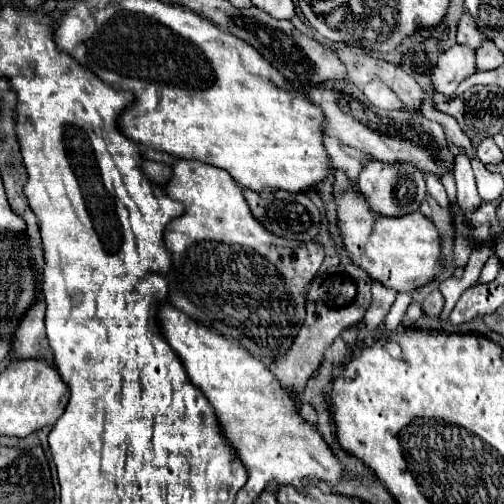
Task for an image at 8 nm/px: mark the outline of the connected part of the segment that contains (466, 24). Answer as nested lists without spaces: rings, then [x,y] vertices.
[[[464,13],[458,25],[458,43],[468,45],[470,49],[476,51],[480,47],[480,41],[484,41],[484,35],[478,31],[476,23],[472,21],[472,15]]]

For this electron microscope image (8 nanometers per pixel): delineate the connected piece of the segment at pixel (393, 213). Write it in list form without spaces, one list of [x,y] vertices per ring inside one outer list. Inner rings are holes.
[[[370,159],[358,177],[358,193],[368,201],[368,207],[382,217],[402,217],[418,211],[422,199],[426,197],[424,173],[412,165],[386,165],[382,161]]]

